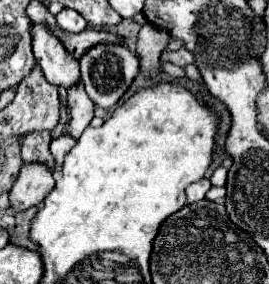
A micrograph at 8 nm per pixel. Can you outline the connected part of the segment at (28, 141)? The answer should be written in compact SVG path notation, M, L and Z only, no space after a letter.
M32 131L22 135L20 139L20 155L24 161L38 161L38 163L46 163L48 167L54 165L52 155L50 155L50 133L48 131Z

